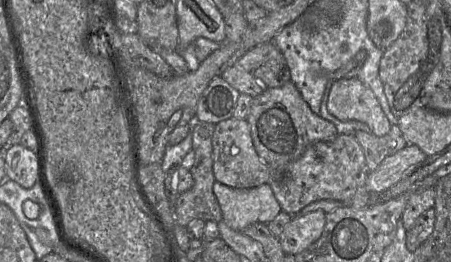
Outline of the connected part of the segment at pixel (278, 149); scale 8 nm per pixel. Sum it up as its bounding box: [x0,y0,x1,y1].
[246,81,338,165]

